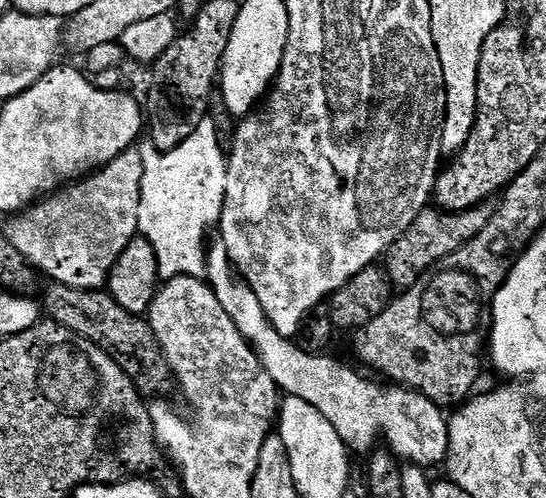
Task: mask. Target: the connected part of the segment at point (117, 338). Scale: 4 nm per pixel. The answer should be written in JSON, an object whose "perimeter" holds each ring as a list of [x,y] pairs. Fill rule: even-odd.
{"perimeter":[[[50,282],[47,287],[46,295],[40,298],[40,302],[49,321],[76,332],[79,338],[88,340],[106,354],[111,354],[120,369],[134,379],[145,393],[147,390],[154,394],[165,388],[166,381],[171,381],[170,365],[162,355],[145,317],[130,314],[120,304],[116,304],[114,297],[105,289],[77,290],[59,282]]]}

